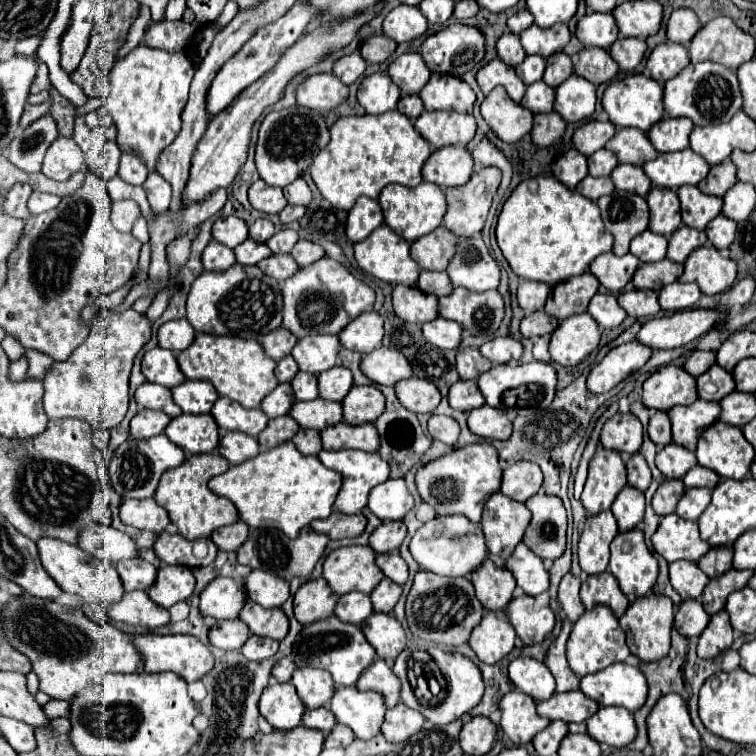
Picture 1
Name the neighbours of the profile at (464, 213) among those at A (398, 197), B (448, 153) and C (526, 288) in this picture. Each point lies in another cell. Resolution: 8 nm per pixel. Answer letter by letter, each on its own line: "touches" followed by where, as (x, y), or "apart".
A: touches (446, 204)
B: touches (460, 185)
C: apart

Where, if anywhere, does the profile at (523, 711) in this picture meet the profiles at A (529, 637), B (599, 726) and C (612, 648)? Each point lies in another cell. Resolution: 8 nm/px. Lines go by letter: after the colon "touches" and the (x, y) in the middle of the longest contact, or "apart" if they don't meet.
A: apart
B: apart
C: apart

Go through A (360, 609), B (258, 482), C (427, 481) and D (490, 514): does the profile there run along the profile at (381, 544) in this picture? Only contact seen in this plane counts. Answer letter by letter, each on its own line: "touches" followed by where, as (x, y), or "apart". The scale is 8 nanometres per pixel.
A: apart
B: apart
C: apart
D: apart

